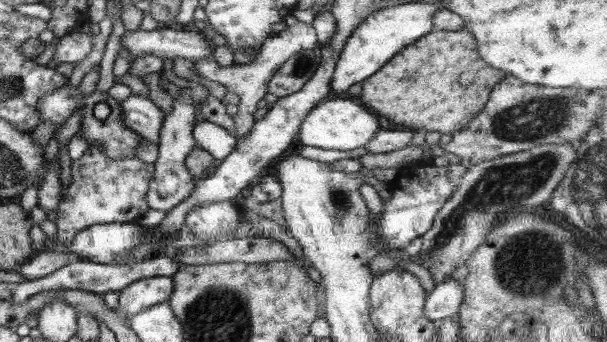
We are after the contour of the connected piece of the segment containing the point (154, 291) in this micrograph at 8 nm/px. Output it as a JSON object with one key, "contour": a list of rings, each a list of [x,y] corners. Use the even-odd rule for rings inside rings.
{"contour":[[[150,277],[136,280],[120,290],[120,310],[132,317],[148,307],[169,299],[174,291],[174,280],[171,277]]]}

